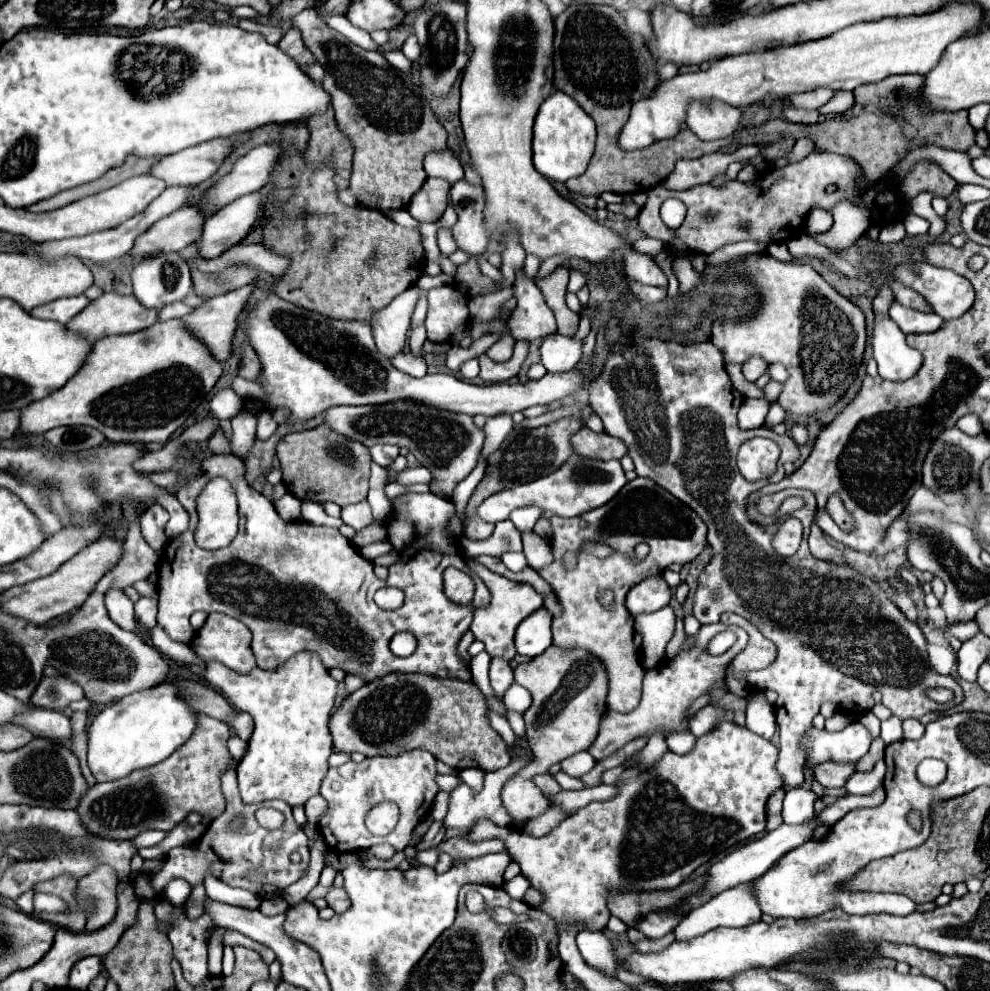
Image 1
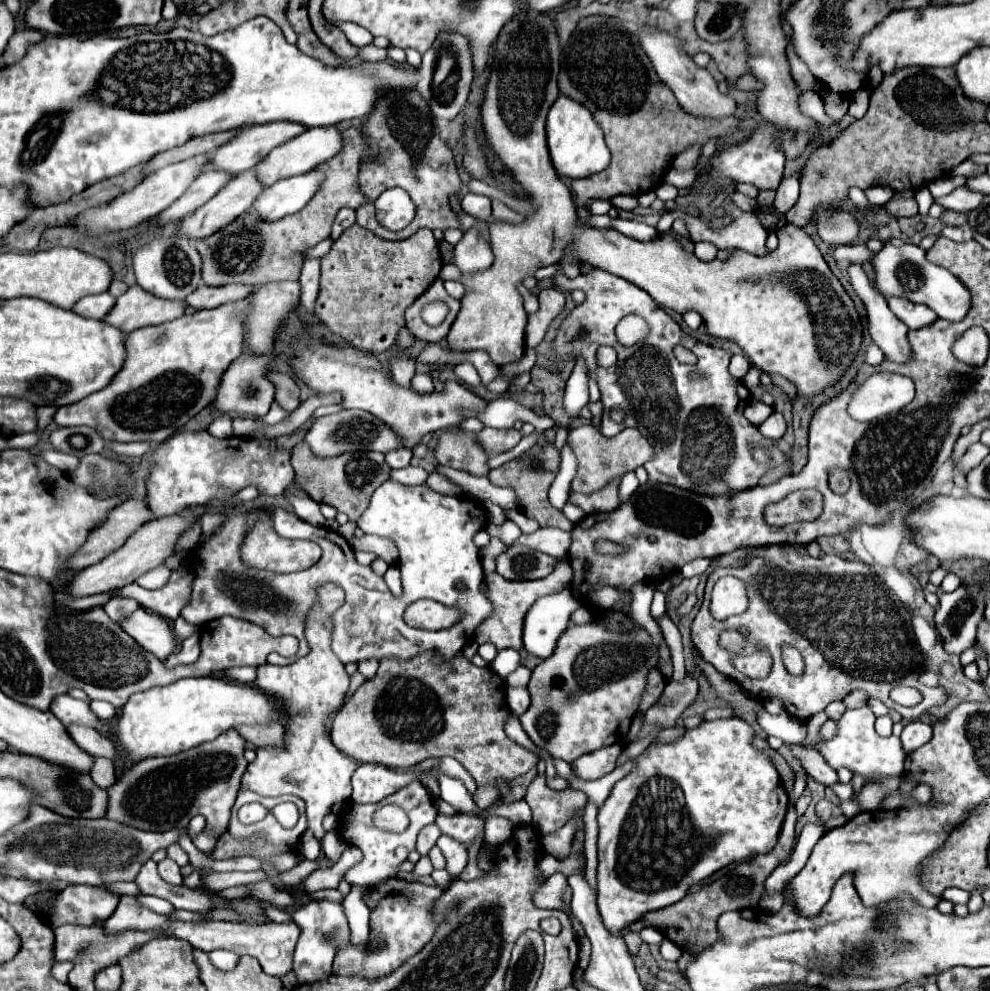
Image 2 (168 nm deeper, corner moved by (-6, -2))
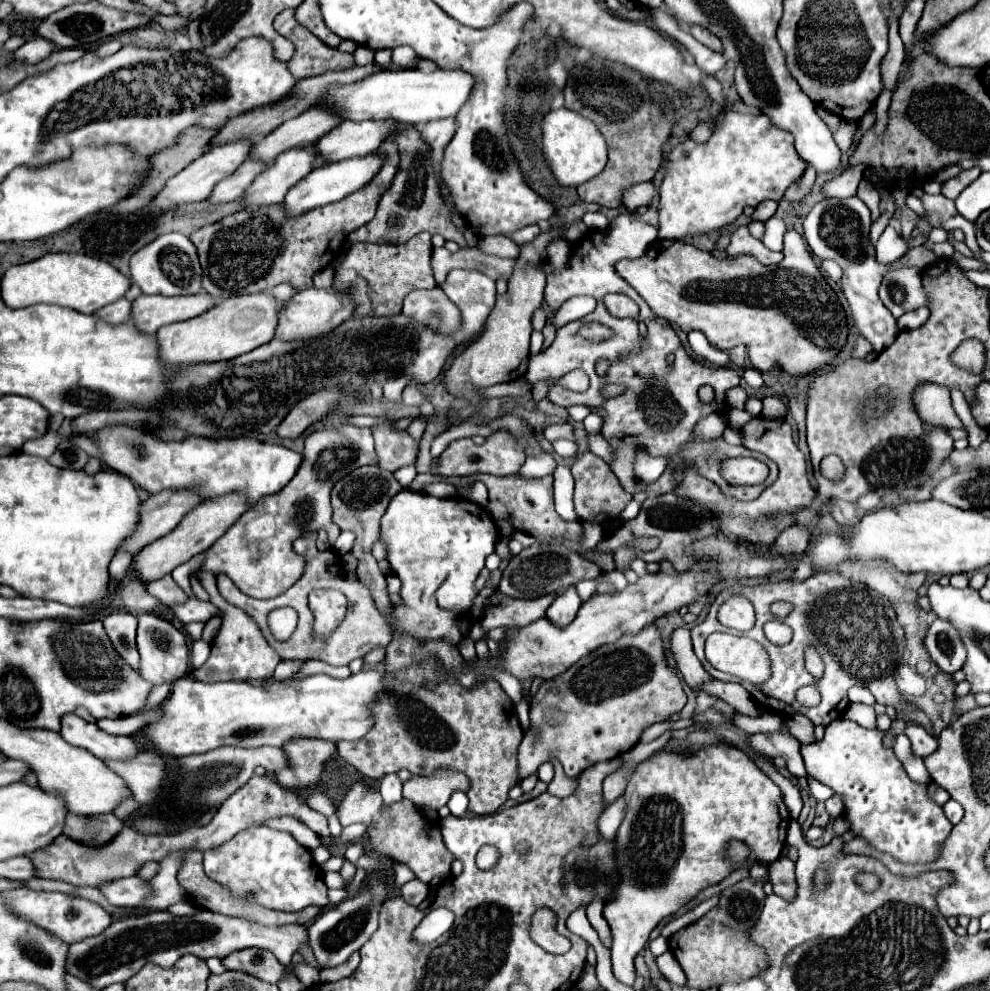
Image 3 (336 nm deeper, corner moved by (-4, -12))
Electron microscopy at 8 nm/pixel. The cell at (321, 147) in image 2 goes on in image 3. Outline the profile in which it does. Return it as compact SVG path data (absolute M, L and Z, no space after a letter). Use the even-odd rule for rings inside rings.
M346 120L338 128L332 128L328 136L322 136L314 146L324 156L326 164L334 164L338 160L350 160L352 156L370 154L394 128L396 122L392 120Z

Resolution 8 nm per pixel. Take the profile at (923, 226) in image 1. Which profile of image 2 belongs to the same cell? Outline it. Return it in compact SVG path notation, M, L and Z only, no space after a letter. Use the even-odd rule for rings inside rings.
M922 187L915 192L915 200L920 206L920 216L926 216L926 213L929 211L930 206L934 203L934 199L930 194L928 188Z

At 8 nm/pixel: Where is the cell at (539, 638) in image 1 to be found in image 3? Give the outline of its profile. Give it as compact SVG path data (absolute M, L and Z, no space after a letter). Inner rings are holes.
M572 586L572 588L568 588L566 592L562 592L562 594L548 606L548 610L546 610L546 620L550 620L550 622L552 622L554 626L558 626L558 628L564 628L564 626L568 626L568 624L576 618L580 606L582 606L582 600L578 598L576 588Z

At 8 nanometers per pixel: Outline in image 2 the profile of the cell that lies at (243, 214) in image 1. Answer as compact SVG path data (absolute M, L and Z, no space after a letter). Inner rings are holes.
M318 168L300 176L278 180L276 184L262 192L258 202L254 202L252 210L258 214L260 220L268 222L278 220L286 214L296 214L310 202L310 198L318 192L322 182L324 172Z

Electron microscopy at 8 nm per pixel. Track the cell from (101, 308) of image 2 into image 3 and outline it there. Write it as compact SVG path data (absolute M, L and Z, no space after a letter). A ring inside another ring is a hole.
M120 298L100 310L94 312L96 318L108 322L108 324L122 324L122 322L128 322L130 320L130 302L126 298Z

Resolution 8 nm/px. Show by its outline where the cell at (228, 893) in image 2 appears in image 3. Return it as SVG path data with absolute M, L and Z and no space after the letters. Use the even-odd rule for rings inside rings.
M182 902L182 904L176 904L176 906L168 908L168 912L174 914L174 916L194 916L198 912L198 908L188 904L188 902Z

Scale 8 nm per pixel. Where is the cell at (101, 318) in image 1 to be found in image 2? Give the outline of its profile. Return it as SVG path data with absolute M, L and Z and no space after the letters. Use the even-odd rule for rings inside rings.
M134 284L118 298L104 322L130 334L136 328L154 326L184 316L186 306L186 300L170 302L166 298L154 298L154 294L146 294L146 290Z

